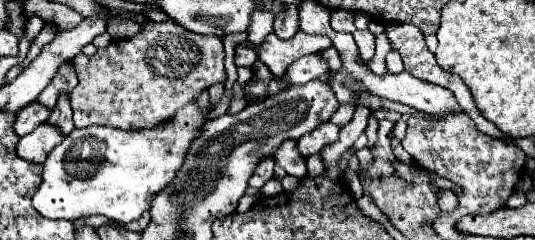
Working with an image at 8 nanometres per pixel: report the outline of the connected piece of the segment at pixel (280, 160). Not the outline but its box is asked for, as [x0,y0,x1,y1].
[274,140,306,178]

